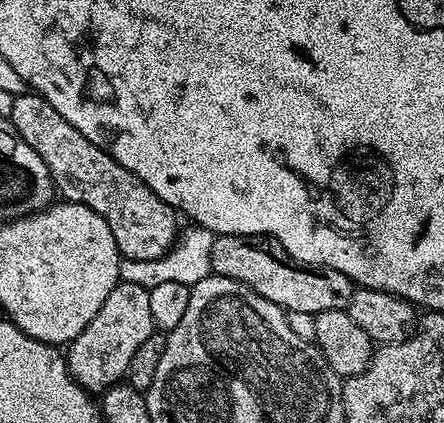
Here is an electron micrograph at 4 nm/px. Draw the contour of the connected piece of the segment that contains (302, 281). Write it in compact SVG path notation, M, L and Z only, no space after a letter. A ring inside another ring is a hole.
M220 234L213 240L211 273L245 284L253 292L265 296L285 311L313 315L334 310L346 310L357 289L354 282L337 272L337 268L310 266L298 262L275 238L261 234Z

